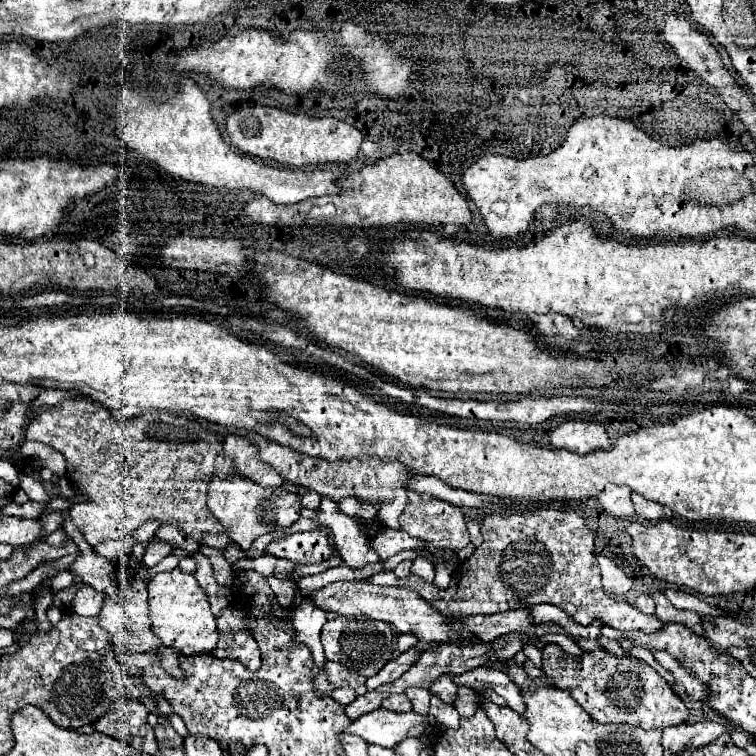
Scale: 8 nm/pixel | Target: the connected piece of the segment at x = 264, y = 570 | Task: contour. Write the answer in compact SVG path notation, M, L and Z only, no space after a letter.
M265 554L265 556L259 556L259 558L255 558L255 560L243 558L243 560L235 562L233 566L235 566L235 568L241 568L241 570L255 570L255 572L259 572L261 576L273 576L275 562L277 562L275 556Z

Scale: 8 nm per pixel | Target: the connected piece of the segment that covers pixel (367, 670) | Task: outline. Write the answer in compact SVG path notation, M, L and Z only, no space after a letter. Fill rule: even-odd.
M337 616L335 620L327 622L321 630L321 642L325 648L325 656L331 662L341 662L363 674L363 676L373 676L377 674L387 658L389 658L389 650L393 644L393 630L387 622L377 622L377 620L355 620L355 618L347 618L347 616Z

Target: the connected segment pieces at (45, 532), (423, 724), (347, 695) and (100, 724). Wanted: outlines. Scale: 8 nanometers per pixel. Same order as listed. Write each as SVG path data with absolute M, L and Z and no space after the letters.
M58 511L43 514L41 517L45 518L41 518L40 520L42 524L42 533L39 536L38 541L43 540L45 536L48 536L63 526L63 518Z
M377 708L369 714L357 718L347 732L361 736L371 744L379 744L383 748L393 748L401 740L413 736L419 738L423 730L429 726L427 716L417 712L387 712L387 708Z
M337 688L331 696L333 696L339 704L343 704L343 706L351 704L351 702L357 698L357 694L355 694L355 690L353 690L353 688Z
M117 700L93 724L93 728L101 734L115 736L145 754L155 754L157 744L153 738L153 728L147 724L147 714L147 708L137 700Z

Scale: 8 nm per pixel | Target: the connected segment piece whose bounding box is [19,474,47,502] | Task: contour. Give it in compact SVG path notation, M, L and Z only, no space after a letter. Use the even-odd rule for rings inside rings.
M21 474L21 484L19 484L19 486L25 490L25 494L27 494L31 500L43 502L43 500L47 498L45 488L43 488L37 480L33 480L31 476L27 476L27 474Z

